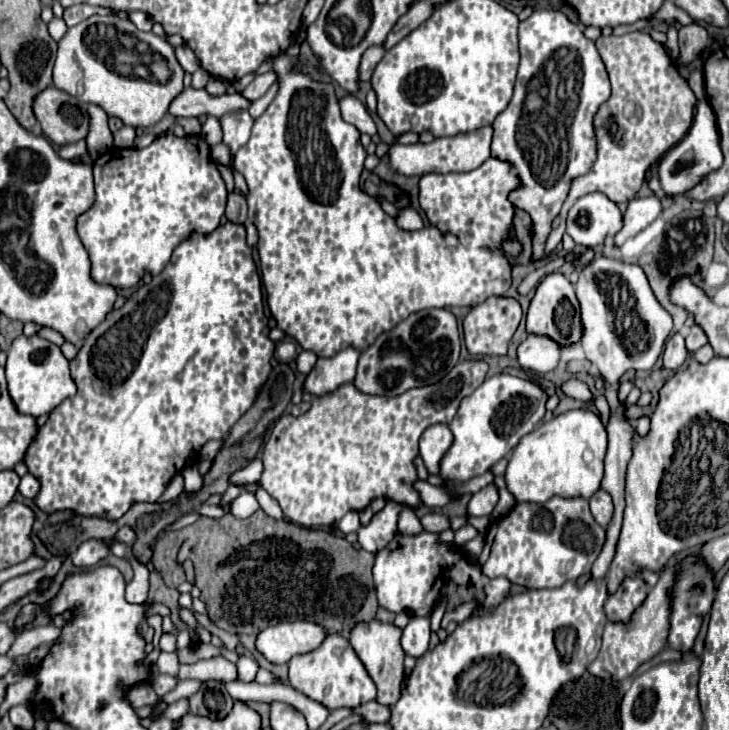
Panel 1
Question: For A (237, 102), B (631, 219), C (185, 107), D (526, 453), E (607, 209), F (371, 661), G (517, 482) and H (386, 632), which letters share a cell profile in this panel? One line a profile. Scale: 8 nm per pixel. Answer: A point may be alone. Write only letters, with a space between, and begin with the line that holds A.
A C
B
D G
E
F H

